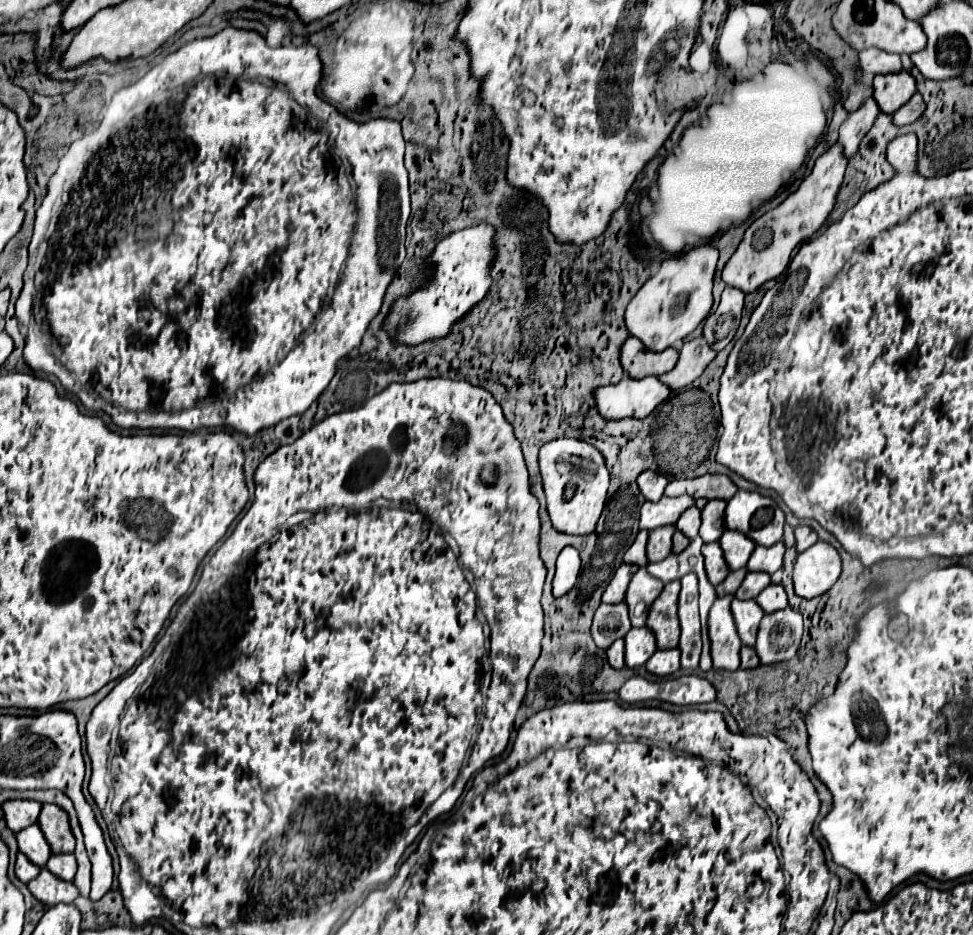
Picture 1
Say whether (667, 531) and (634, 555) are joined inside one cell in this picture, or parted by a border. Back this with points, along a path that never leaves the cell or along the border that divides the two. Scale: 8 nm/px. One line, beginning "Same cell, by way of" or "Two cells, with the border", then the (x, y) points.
Two cells, with the border (649, 533), (646, 546), (646, 554), (649, 563)

